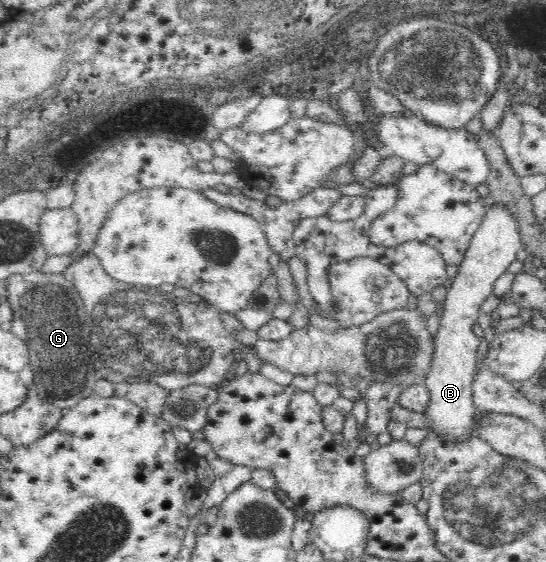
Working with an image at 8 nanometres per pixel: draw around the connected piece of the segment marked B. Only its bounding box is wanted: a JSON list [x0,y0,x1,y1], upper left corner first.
[424,203,522,441]

